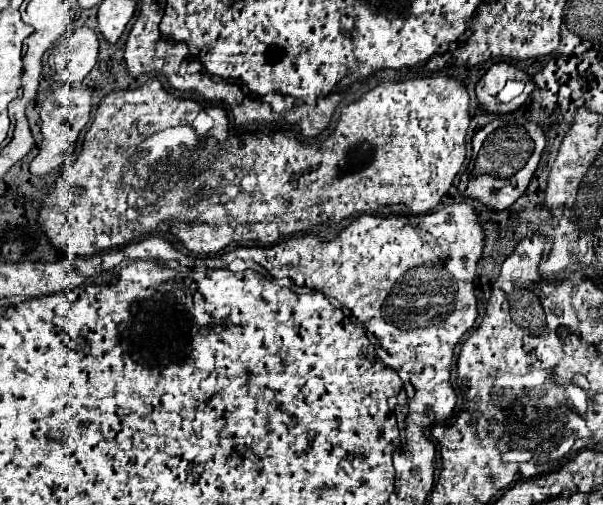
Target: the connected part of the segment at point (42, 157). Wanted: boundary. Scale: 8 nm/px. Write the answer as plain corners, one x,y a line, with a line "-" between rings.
63,84
57,90
53,90
43,102
39,110
41,120
41,134
43,142
39,146
39,154
31,160
31,172
33,174
49,174
57,170
67,158
73,156
75,142
79,138
79,132
87,126
91,120
91,92
87,88
75,88
71,84

